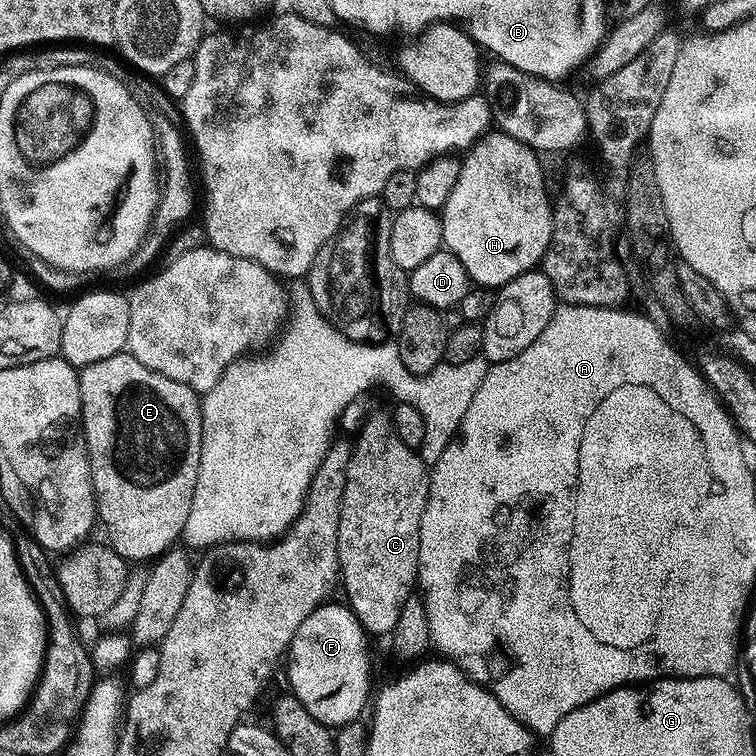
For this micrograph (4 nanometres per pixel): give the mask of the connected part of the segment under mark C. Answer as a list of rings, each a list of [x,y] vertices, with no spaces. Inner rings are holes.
[[[391,415],[371,416],[359,425],[352,444],[346,490],[340,499],[338,558],[346,603],[365,633],[375,637],[395,633],[398,614],[418,584],[420,523],[428,501],[430,468],[417,449],[398,438]]]

